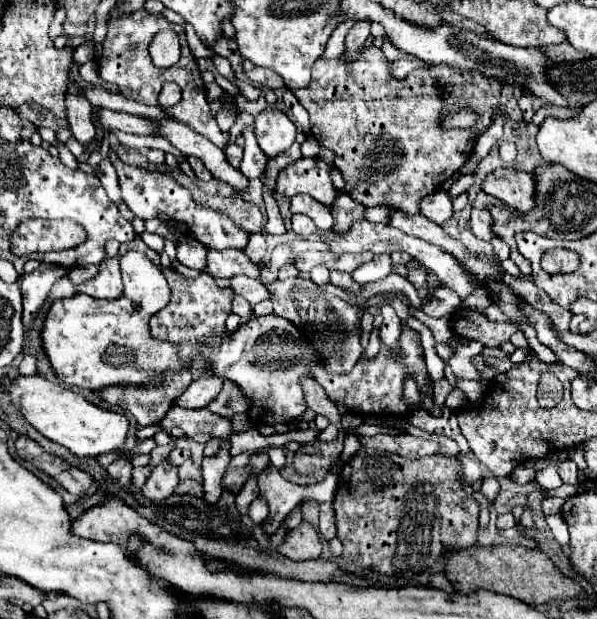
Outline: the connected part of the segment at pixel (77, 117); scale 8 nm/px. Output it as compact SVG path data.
M69 84L69 94L65 100L67 100L67 120L71 124L71 132L87 150L95 138L95 126L91 120L93 106L85 98L77 96L75 84Z

